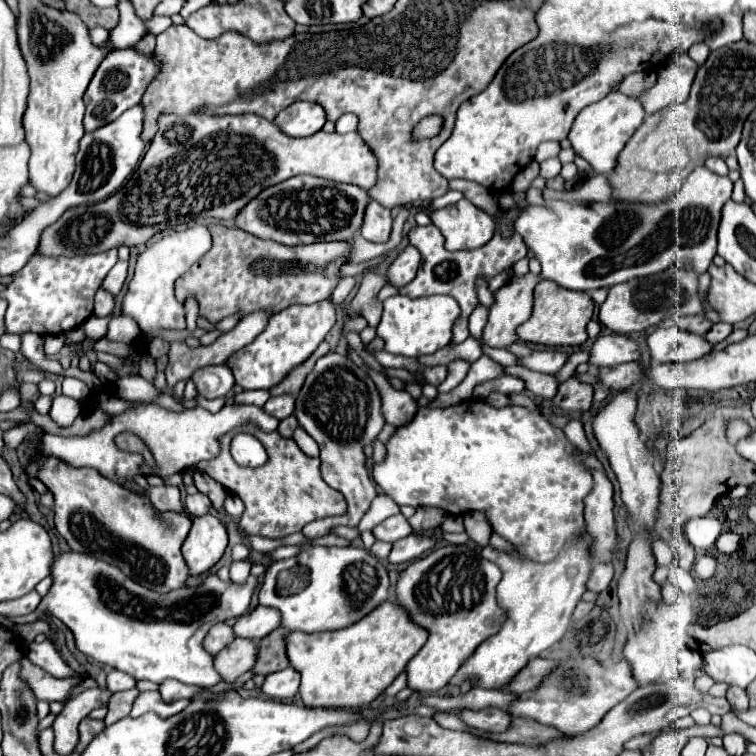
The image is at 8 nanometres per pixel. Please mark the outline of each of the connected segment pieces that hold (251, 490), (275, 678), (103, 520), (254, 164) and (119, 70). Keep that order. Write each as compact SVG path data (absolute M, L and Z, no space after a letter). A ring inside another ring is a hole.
M251 423L227 433L221 439L221 455L217 459L197 463L197 471L207 473L217 483L221 483L229 493L237 495L245 503L245 511L241 515L239 525L249 535L261 535L267 539L285 539L287 535L301 531L311 521L331 515L345 515L347 511L347 503L341 497L341 493L331 489L321 479L317 459L301 453L297 443L293 439L281 437L279 431L265 433ZM238 432L251 433L265 445L265 449L269 451L269 461L263 467L249 469L249 467L239 467L233 461L229 447L231 447L231 439Z
M289 666L287 669L267 675L261 691L269 697L291 699L299 690L300 680L300 673Z
M33 431L29 435L33 441L31 449L25 451L25 473L27 477L45 483L53 493L55 529L73 551L109 561L127 577L157 593L169 593L185 585L189 569L181 557L181 545L191 529L191 519L187 515L165 511L163 519L169 525L155 519L147 497L139 497L119 487L117 483L105 479L97 469L75 469L59 457L45 455L41 451L43 431Z
M163 113L157 119L157 133L125 187L95 205L79 205L63 213L57 223L49 225L41 235L39 251L45 255L81 255L81 253L103 253L119 245L141 245L151 239L157 231L167 227L187 223L191 219L215 217L215 219L235 219L241 209L255 199L267 187L273 187L285 179L295 175L315 175L337 183L351 183L363 189L371 189L377 183L377 157L365 145L359 133L325 133L317 131L315 135L293 139L285 135L275 123L253 115L207 115L207 113L189 113L189 115L173 115Z
M129 47L129 49L117 49L111 51L99 65L99 69L95 71L87 91L85 91L85 131L93 131L109 121L113 121L115 117L119 117L123 111L127 111L129 107L137 105L145 93L145 89L149 87L149 83L161 73L163 65L157 57L153 57L153 53L139 53L137 49Z

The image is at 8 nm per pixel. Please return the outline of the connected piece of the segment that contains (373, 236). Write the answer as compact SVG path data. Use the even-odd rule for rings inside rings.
M371 201L369 209L365 211L365 225L361 229L361 235L373 243L387 243L391 235L391 223L391 209L383 207L377 201Z

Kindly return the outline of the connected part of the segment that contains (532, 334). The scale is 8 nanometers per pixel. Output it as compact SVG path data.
M541 279L533 293L533 315L529 321L517 327L521 341L531 341L539 345L581 345L587 341L585 325L593 317L595 303L583 291L569 291L555 281Z

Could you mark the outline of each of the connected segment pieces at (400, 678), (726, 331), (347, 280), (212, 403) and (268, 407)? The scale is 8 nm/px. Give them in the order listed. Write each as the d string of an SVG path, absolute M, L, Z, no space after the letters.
M403 671L403 673L399 673L397 677L395 677L395 681L385 689L385 695L389 695L389 697L395 697L401 689L405 689L407 687L407 673Z
M715 323L713 329L705 337L707 337L707 341L711 341L715 345L715 343L727 339L731 333L733 333L733 325L729 325L729 323Z
M341 277L335 291L333 291L333 295L331 295L331 301L345 301L349 297L353 285L355 285L353 277Z
M197 397L195 401L197 401L197 405L199 405L199 407L207 409L207 411L211 411L211 413L217 413L217 411L221 411L221 409L225 407L225 397L219 397L219 399L205 399L205 397Z
M281 395L281 397L271 397L265 405L263 411L267 415L273 415L277 419L285 419L289 415L293 415L295 411L295 399L291 395Z

